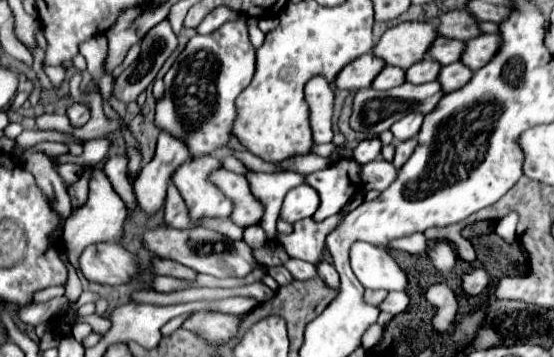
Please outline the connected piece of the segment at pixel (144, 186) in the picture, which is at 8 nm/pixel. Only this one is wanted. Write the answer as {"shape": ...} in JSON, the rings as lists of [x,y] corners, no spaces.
{"shape":[[[161,132],[155,158],[141,170],[133,184],[137,202],[149,216],[153,216],[163,206],[171,174],[181,162],[185,162],[183,142],[179,142],[179,138],[171,138],[167,132]]]}

